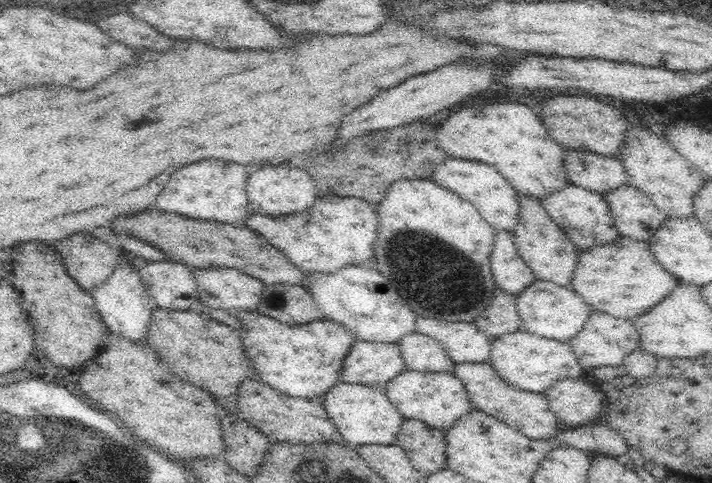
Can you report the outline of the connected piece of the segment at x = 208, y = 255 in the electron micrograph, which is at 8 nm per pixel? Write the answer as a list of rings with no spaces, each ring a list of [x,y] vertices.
[[[142,212],[140,216],[130,216],[130,218],[120,218],[112,226],[114,230],[128,230],[134,232],[140,239],[154,245],[166,254],[169,260],[187,265],[189,268],[233,268],[244,274],[262,282],[265,286],[276,284],[288,284],[298,287],[305,287],[307,274],[303,270],[294,266],[284,252],[268,243],[260,233],[244,224],[222,224],[213,220],[194,220],[184,218],[184,216],[174,216],[174,214],[164,214],[164,212]]]

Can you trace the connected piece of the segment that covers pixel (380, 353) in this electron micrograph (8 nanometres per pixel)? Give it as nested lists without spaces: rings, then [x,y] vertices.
[[[358,339],[344,358],[339,379],[346,384],[385,388],[404,371],[398,343],[370,343]]]

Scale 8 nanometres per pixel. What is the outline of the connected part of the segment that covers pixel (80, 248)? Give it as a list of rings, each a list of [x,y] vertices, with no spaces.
[[[80,234],[58,244],[58,252],[68,273],[80,289],[92,294],[114,274],[123,251],[100,240],[84,240]]]

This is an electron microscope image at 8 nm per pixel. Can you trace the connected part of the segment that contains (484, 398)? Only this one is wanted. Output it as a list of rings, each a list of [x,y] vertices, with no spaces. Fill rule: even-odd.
[[[489,362],[482,364],[455,364],[452,373],[462,379],[464,388],[472,406],[478,411],[488,414],[495,420],[519,430],[532,440],[553,440],[563,430],[558,426],[559,420],[550,409],[546,395],[526,392],[508,384]]]

